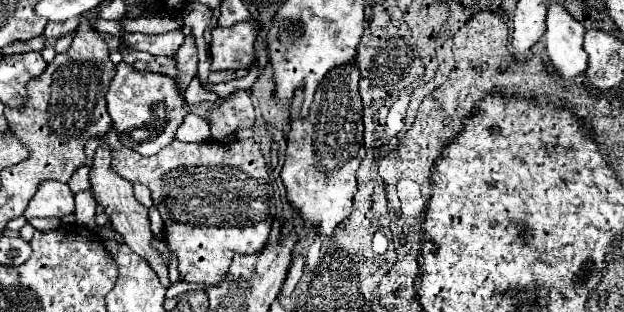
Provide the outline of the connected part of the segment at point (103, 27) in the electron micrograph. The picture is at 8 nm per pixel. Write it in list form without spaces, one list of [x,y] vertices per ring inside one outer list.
[[[99,19],[97,21],[97,31],[101,33],[109,33],[113,37],[123,37],[123,27],[117,23],[117,21],[105,21],[105,19]]]

